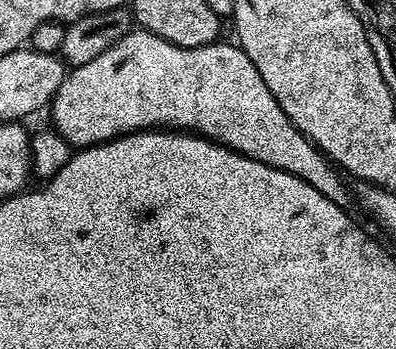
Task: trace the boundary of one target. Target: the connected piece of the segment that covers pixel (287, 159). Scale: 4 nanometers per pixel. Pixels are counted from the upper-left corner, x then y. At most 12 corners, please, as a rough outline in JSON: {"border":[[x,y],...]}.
{"border":[[142,30],[49,105],[76,149],[182,130],[350,209],[238,43]]}

